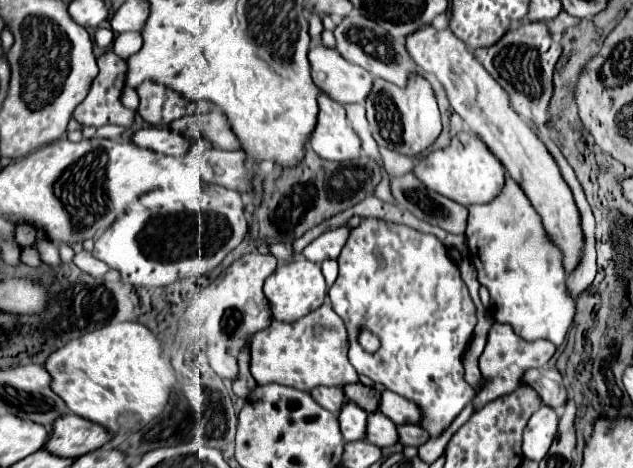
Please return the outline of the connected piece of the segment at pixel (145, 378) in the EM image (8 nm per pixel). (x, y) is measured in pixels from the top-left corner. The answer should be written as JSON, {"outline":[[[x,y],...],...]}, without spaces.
{"outline":[[[139,322],[107,324],[107,328],[99,328],[99,332],[71,340],[47,356],[45,368],[51,374],[51,390],[63,398],[67,408],[103,426],[113,436],[119,432],[117,420],[123,412],[135,412],[143,422],[157,418],[177,382],[159,340]]]}

